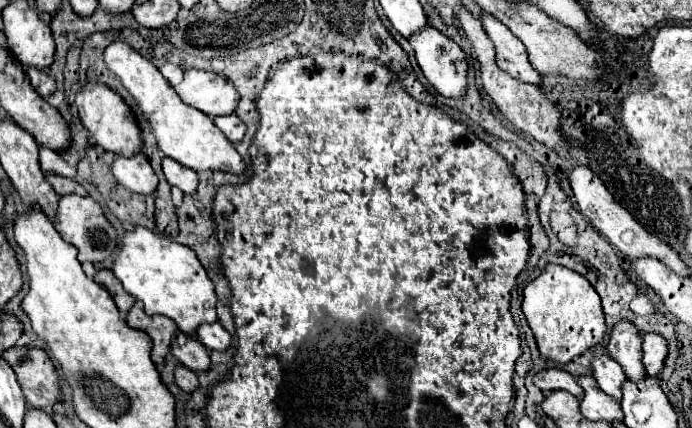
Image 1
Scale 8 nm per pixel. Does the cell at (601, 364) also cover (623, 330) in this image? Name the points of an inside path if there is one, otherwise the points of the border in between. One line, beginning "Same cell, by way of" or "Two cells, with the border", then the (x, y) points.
Two cells, with the border (605, 343), (609, 356), (620, 363), (627, 378)

